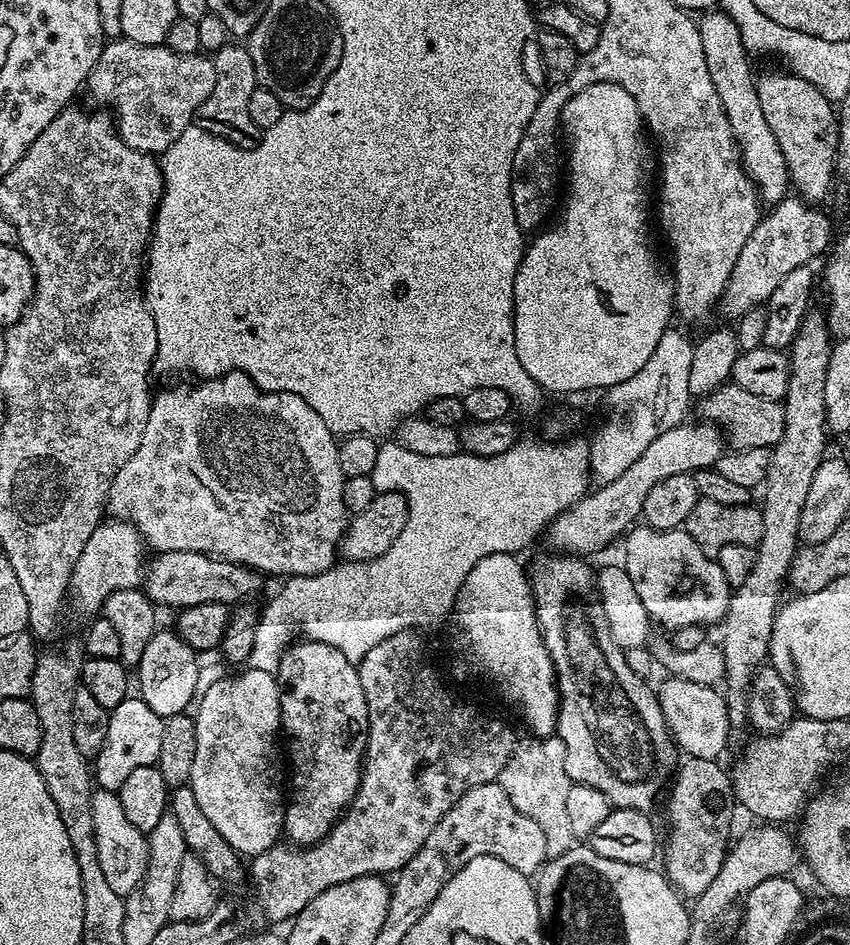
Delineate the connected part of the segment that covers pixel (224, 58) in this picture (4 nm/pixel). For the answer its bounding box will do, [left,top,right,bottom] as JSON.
[195,42,262,148]

